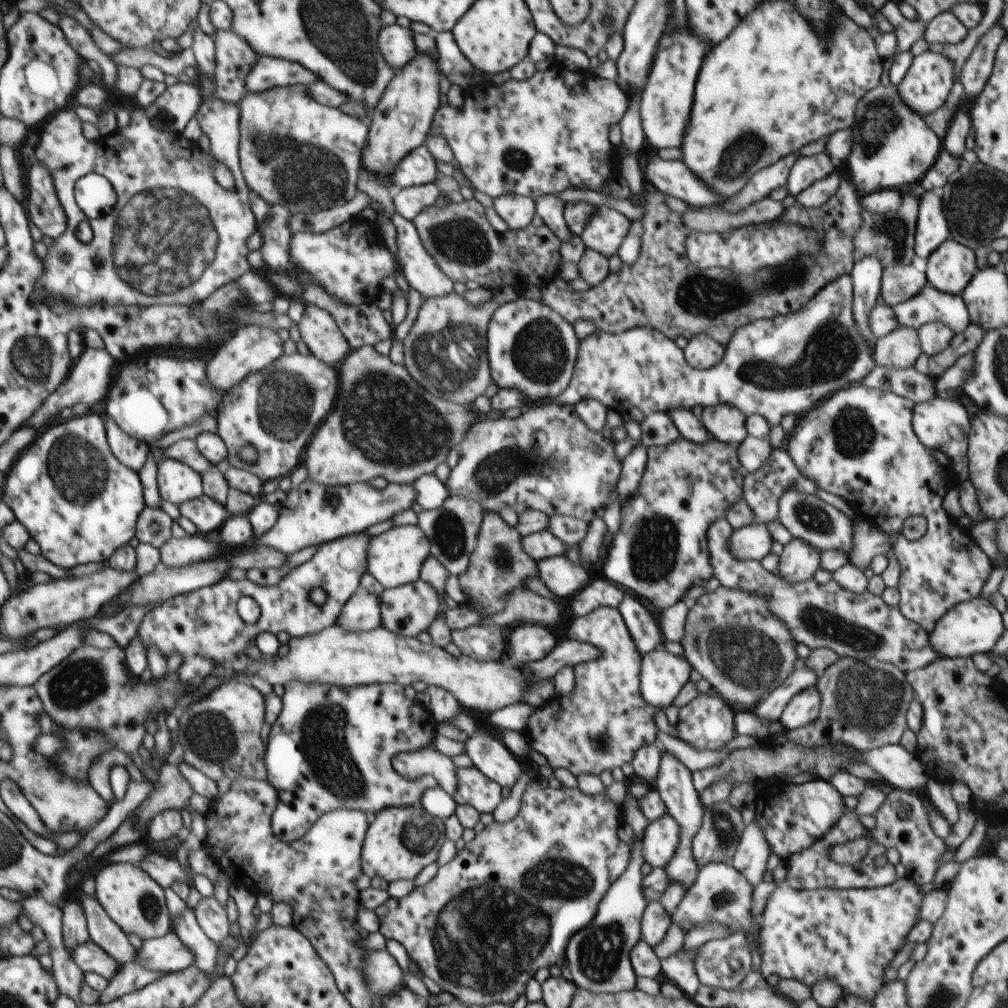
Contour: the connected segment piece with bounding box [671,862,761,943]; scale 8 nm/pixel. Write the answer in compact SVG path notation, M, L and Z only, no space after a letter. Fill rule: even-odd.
M726 862L707 864L699 869L695 881L689 886L684 898L671 914L671 922L677 924L685 933L694 924L718 922L722 926L727 926L733 933L744 933L745 937L752 934L758 943L761 918L754 917L750 911L752 910L752 892L754 888L749 880L738 872L733 864Z

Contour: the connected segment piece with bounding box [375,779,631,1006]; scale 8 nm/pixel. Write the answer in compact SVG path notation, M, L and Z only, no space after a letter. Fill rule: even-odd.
M531 780L522 795L520 812L510 822L504 824L493 821L486 825L484 830L475 834L474 839L467 842L462 850L457 851L455 858L443 864L437 871L436 876L421 887L414 887L413 891L404 898L395 899L390 897L376 910L376 916L380 920L379 931L386 939L394 939L406 948L410 960L415 962L424 975L428 978L436 976L436 984L442 991L450 992L456 999L464 1004L491 1005L492 1003L504 1003L512 1005L521 994L525 994L525 986L539 968L550 968L552 965L561 967L566 962L566 949L572 935L582 930L592 922L596 916L598 905L604 898L611 884L626 870L631 855L631 846L618 838L617 832L624 821L621 806L614 803L605 793L589 796L578 788L554 789L550 786L542 788L539 782Z

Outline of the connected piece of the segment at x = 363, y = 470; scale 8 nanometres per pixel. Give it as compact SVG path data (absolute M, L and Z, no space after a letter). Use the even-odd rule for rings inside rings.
M372 345L354 349L338 368L340 398L334 408L313 434L304 450L307 478L324 486L348 486L352 483L370 482L382 476L389 483L405 485L422 475L429 475L446 463L451 450L459 450L468 430L477 421L470 405L461 405L433 395L418 384L408 369L396 366L388 356L378 354Z

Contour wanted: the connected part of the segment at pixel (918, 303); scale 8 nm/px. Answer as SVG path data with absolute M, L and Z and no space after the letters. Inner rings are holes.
M930 284L911 299L892 308L900 325L915 329L932 321L940 321L958 334L964 332L970 323L969 312L961 295L943 293Z

